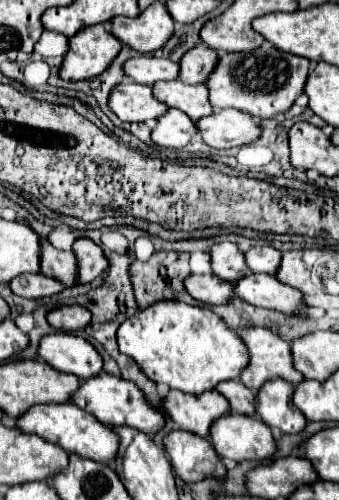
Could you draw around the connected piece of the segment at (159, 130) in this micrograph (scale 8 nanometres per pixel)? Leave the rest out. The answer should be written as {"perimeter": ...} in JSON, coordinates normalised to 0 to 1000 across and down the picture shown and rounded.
{"perimeter":[[[496,218],[478,234],[460,238],[460,250],[442,262],[442,278],[472,294],[531,298],[560,282],[572,266],[578,266],[572,242],[531,226],[531,218]]]}

